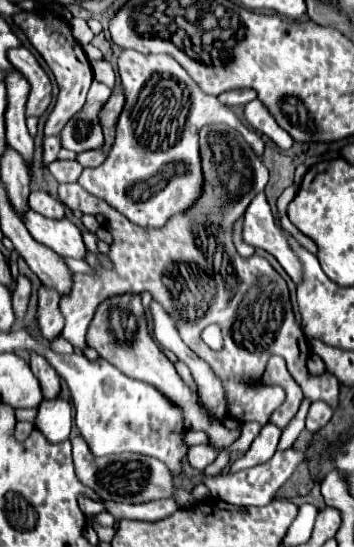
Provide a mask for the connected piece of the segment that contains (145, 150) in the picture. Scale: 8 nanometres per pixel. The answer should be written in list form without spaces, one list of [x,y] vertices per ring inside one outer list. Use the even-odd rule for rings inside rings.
[[[123,50],[117,60],[125,90],[125,106],[115,128],[115,142],[107,160],[97,168],[85,168],[79,184],[105,200],[133,224],[161,228],[169,216],[183,212],[201,194],[199,130],[205,124],[227,124],[241,132],[257,156],[263,156],[263,140],[249,130],[217,98],[201,92],[197,82],[167,54],[141,54]],[[183,112],[187,114],[183,126]]]

